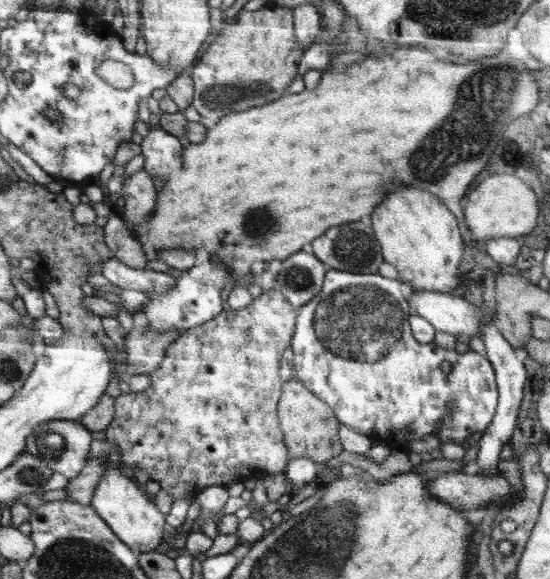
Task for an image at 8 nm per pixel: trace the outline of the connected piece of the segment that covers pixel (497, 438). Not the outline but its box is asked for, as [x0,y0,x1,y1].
[473,315,527,477]

